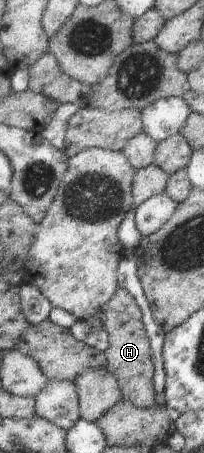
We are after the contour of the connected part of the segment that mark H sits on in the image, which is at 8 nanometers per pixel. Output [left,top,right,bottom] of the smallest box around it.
[104,288,155,408]

